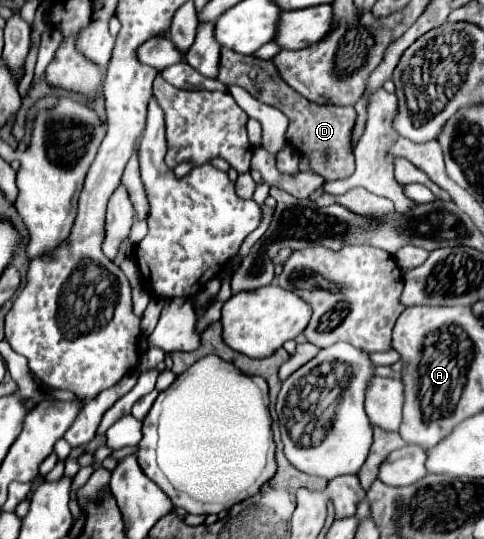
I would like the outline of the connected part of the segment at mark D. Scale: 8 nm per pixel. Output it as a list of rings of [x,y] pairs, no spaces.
[[[222,49],[220,53],[220,73],[218,79],[224,85],[240,85],[256,95],[256,99],[264,101],[280,109],[290,125],[286,129],[286,141],[296,149],[304,151],[300,155],[308,155],[312,159],[312,171],[322,175],[326,181],[346,179],[354,173],[354,155],[352,155],[352,129],[356,123],[354,107],[334,107],[334,105],[318,105],[302,97],[298,91],[290,89],[282,77],[278,77],[278,67],[272,61],[264,61],[252,55],[240,55],[230,49]]]

